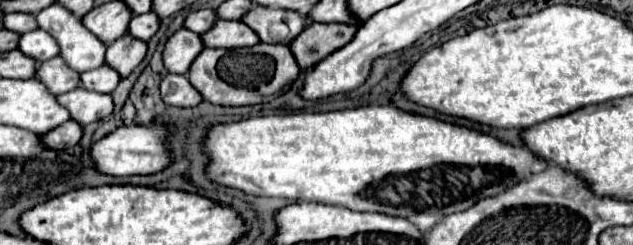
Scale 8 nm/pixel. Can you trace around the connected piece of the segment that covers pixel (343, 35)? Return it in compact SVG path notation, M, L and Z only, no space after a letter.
M314 22L290 44L290 50L302 70L316 66L328 54L346 46L354 34L356 26L352 24L322 24Z

